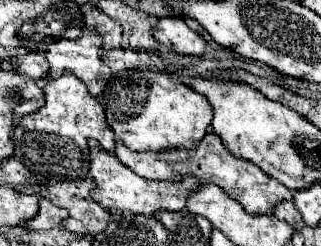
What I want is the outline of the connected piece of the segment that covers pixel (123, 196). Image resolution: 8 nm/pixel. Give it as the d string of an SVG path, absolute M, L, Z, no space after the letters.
M89 140L90 148L90 175L96 183L96 189L92 191L92 199L102 205L104 209L118 209L118 211L130 211L134 215L154 215L156 211L182 211L186 205L186 199L190 193L194 193L198 187L202 187L202 181L196 177L184 177L182 183L164 183L164 181L150 181L136 173L132 173L122 161L106 153L98 146L95 140Z

